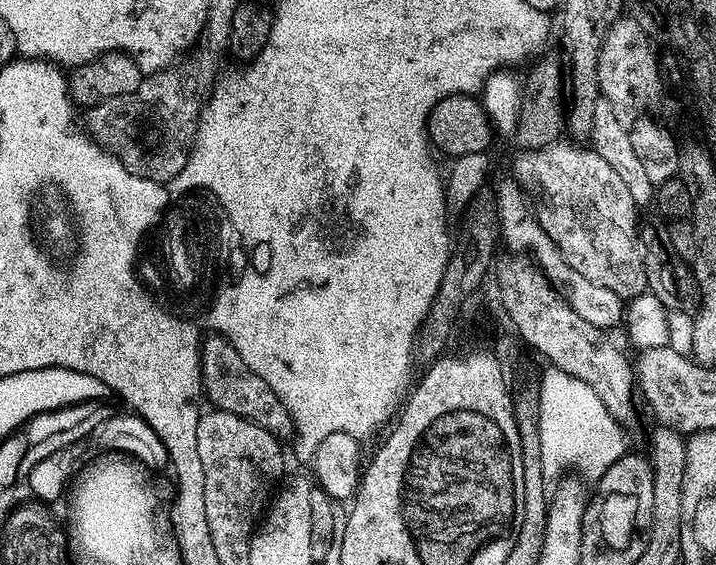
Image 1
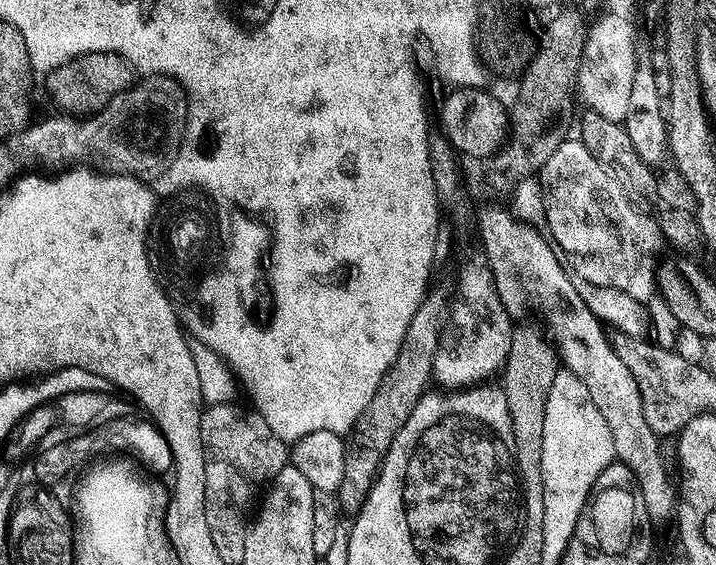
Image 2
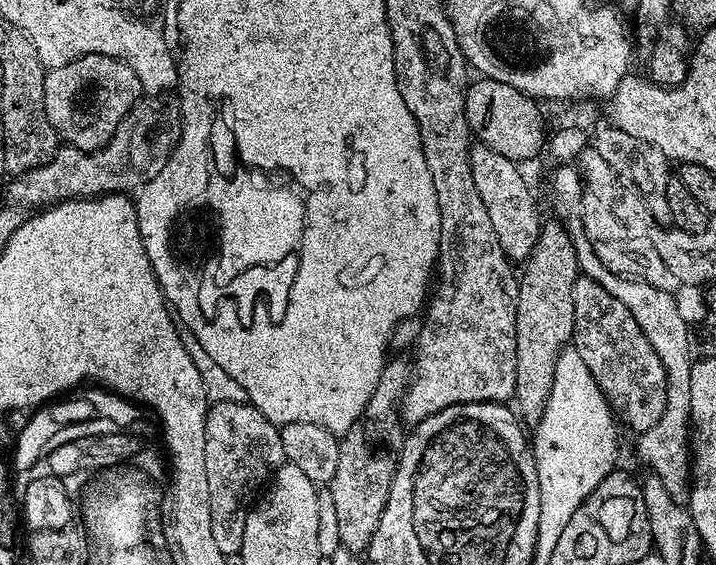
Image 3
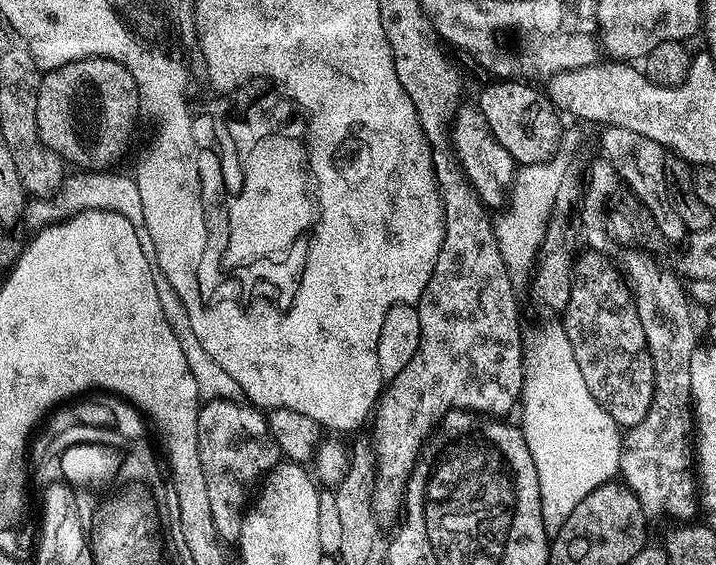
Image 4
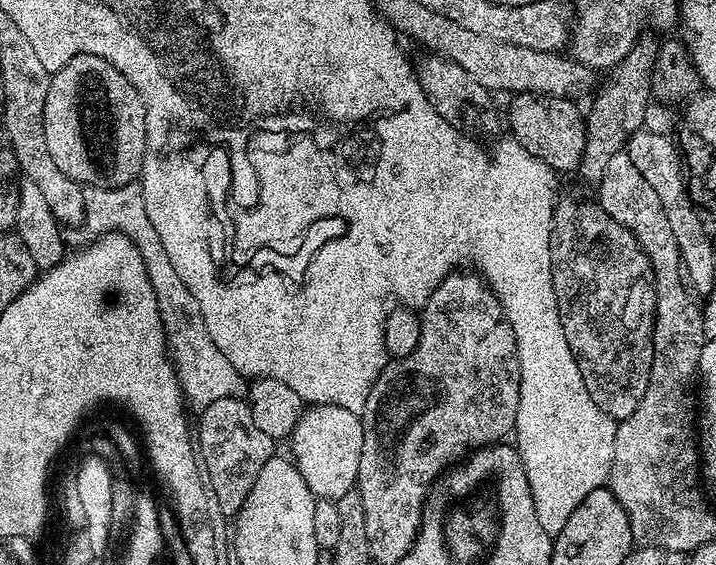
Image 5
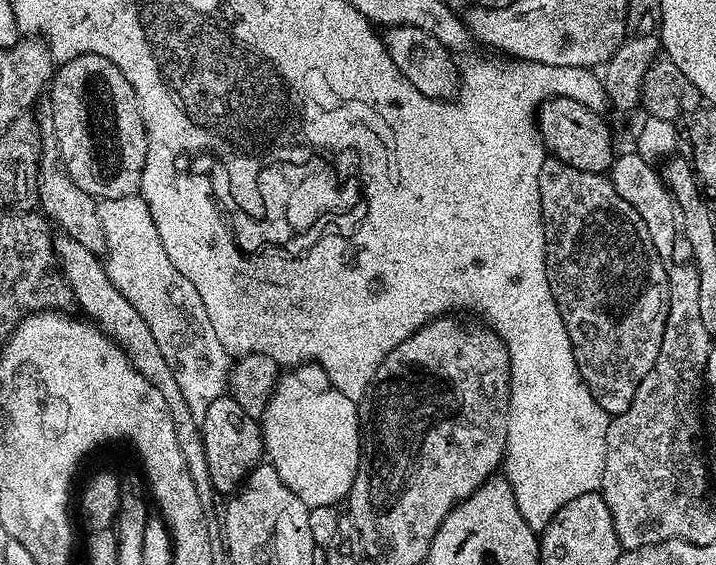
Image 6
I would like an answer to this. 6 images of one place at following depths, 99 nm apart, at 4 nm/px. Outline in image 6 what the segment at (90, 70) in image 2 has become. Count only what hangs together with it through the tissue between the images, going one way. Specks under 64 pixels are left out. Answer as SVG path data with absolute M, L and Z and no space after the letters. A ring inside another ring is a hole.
M86 54L79 56L73 60L65 60L55 69L54 75L50 81L50 92L52 88L52 132L57 146L60 148L60 159L64 161L66 170L70 174L70 178L74 178L74 186L78 186L78 190L86 190L86 194L90 194L97 201L104 199L122 199L127 196L134 196L139 193L140 183L142 182L142 170L146 162L146 146L148 139L144 133L144 123L142 122L142 114L140 113L140 103L134 94L134 90L130 86L130 82L126 82L126 78L122 74L122 70L118 70L118 66L114 66L114 62L110 62L106 58L102 58L98 54Z

